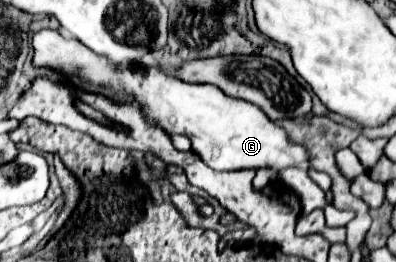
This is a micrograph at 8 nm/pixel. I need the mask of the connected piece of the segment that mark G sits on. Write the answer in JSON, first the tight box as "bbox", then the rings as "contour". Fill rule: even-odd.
{"bbox":[32,30,310,172],"contour":[[[40,30],[32,38],[34,66],[50,66],[64,74],[64,78],[78,82],[86,90],[98,90],[100,86],[112,86],[124,90],[142,104],[148,120],[166,128],[172,134],[184,134],[192,140],[192,150],[202,162],[214,170],[244,170],[244,168],[272,168],[282,172],[286,168],[302,168],[310,162],[310,154],[302,144],[288,138],[282,126],[276,126],[258,106],[226,96],[220,88],[210,84],[186,84],[178,82],[172,74],[156,68],[122,68],[110,66],[104,56],[86,50],[76,40],[66,40],[60,32]]]}

